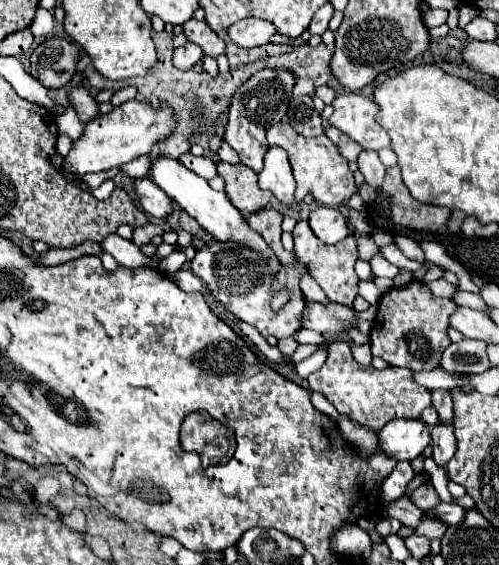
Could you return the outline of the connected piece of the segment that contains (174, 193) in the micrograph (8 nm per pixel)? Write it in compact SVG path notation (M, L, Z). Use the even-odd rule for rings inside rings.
M151 157L151 165L149 165L149 177L153 183L157 183L171 199L175 199L191 217L195 217L201 227L205 231L209 231L217 241L233 241L239 245L247 245L249 249L261 251L265 257L269 257L269 265L271 271L275 273L279 269L279 261L275 257L275 253L269 249L269 245L263 241L263 237L253 231L247 221L241 217L241 213L235 209L235 205L229 201L229 197L225 193L219 193L215 189L209 187L209 183L205 179L201 179L197 173L185 169L183 163L177 163L177 159L173 157Z

